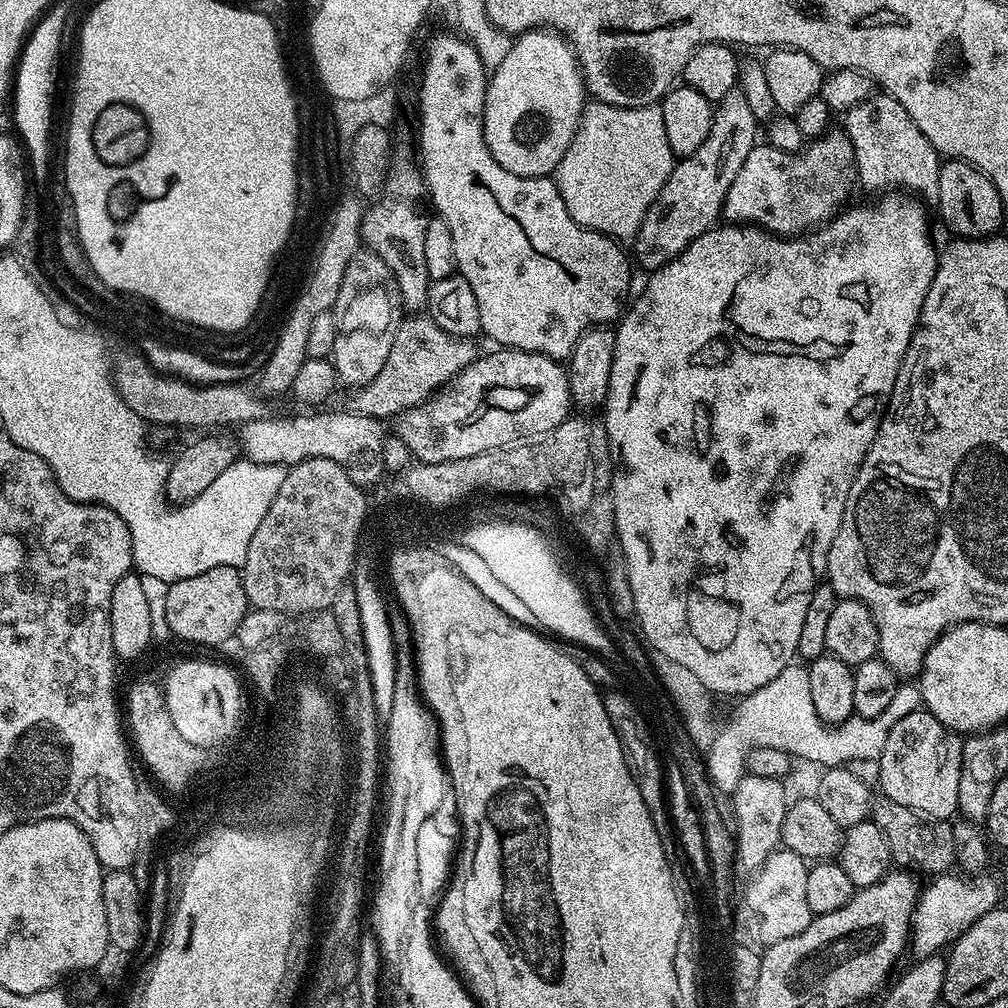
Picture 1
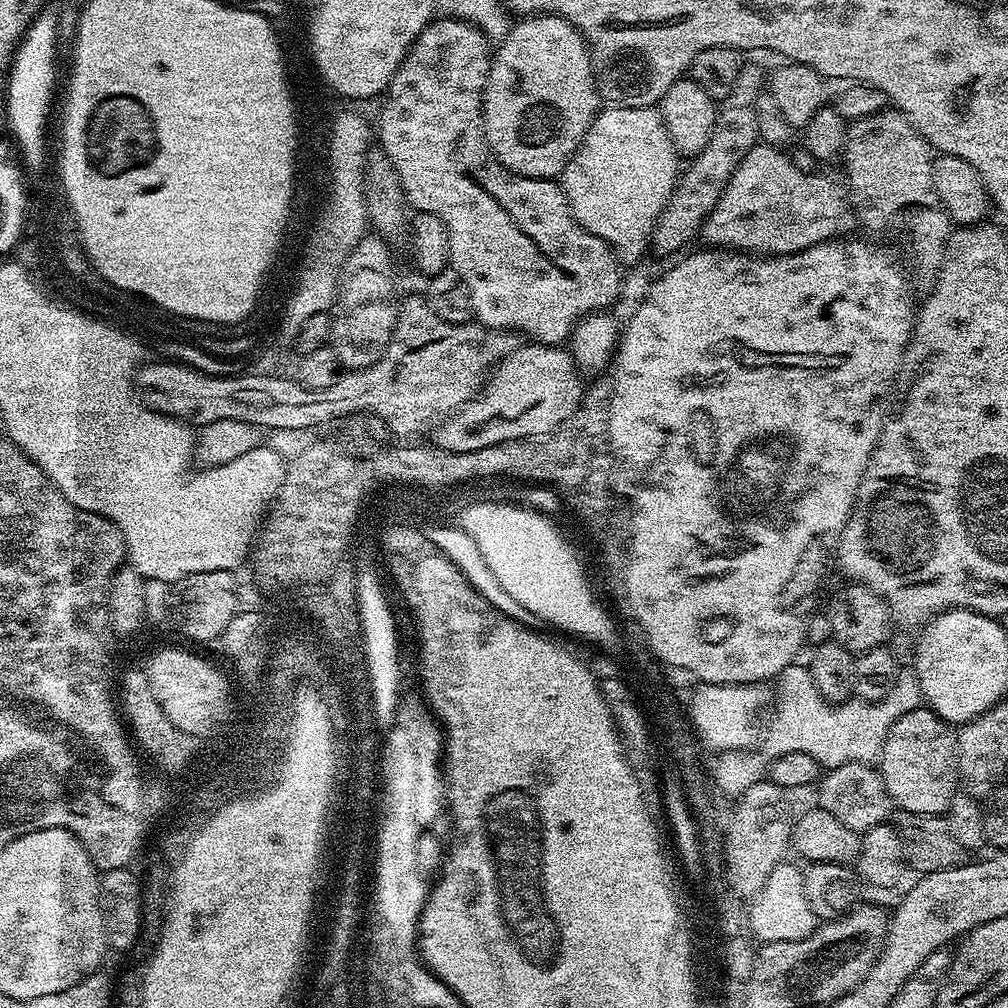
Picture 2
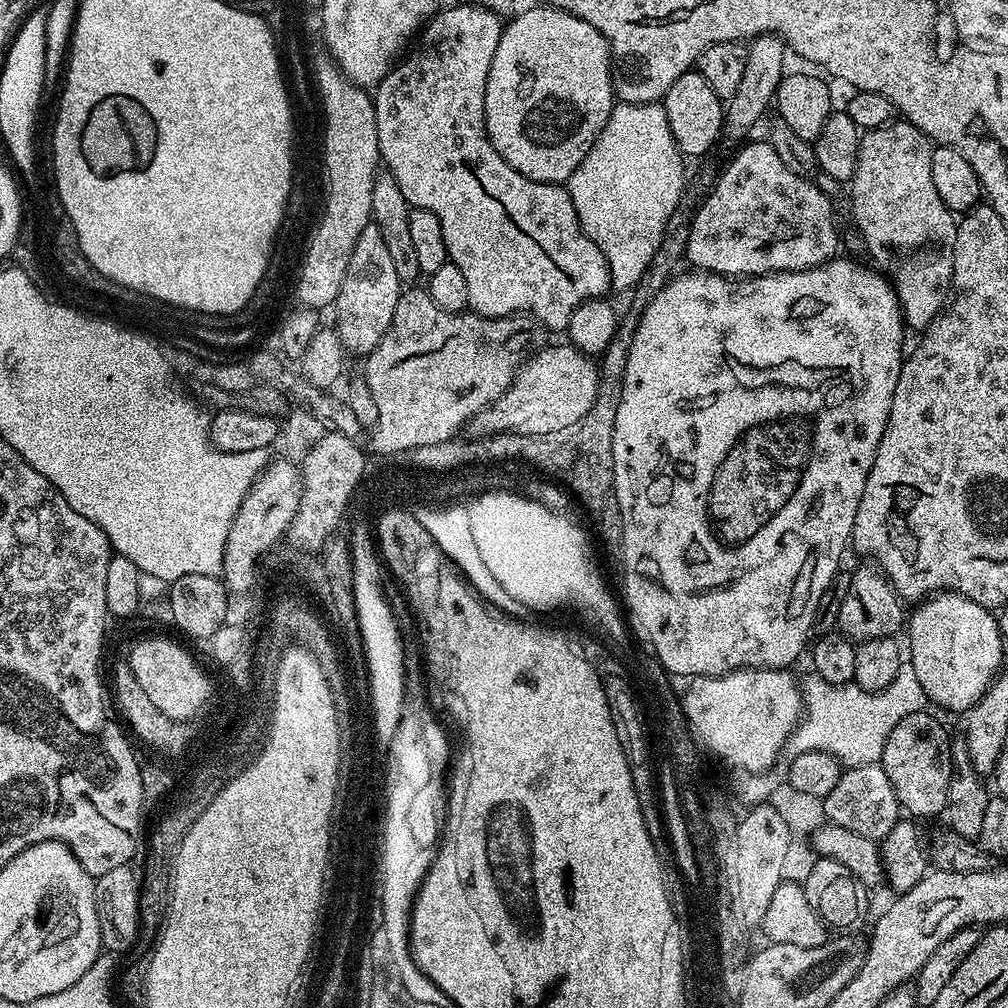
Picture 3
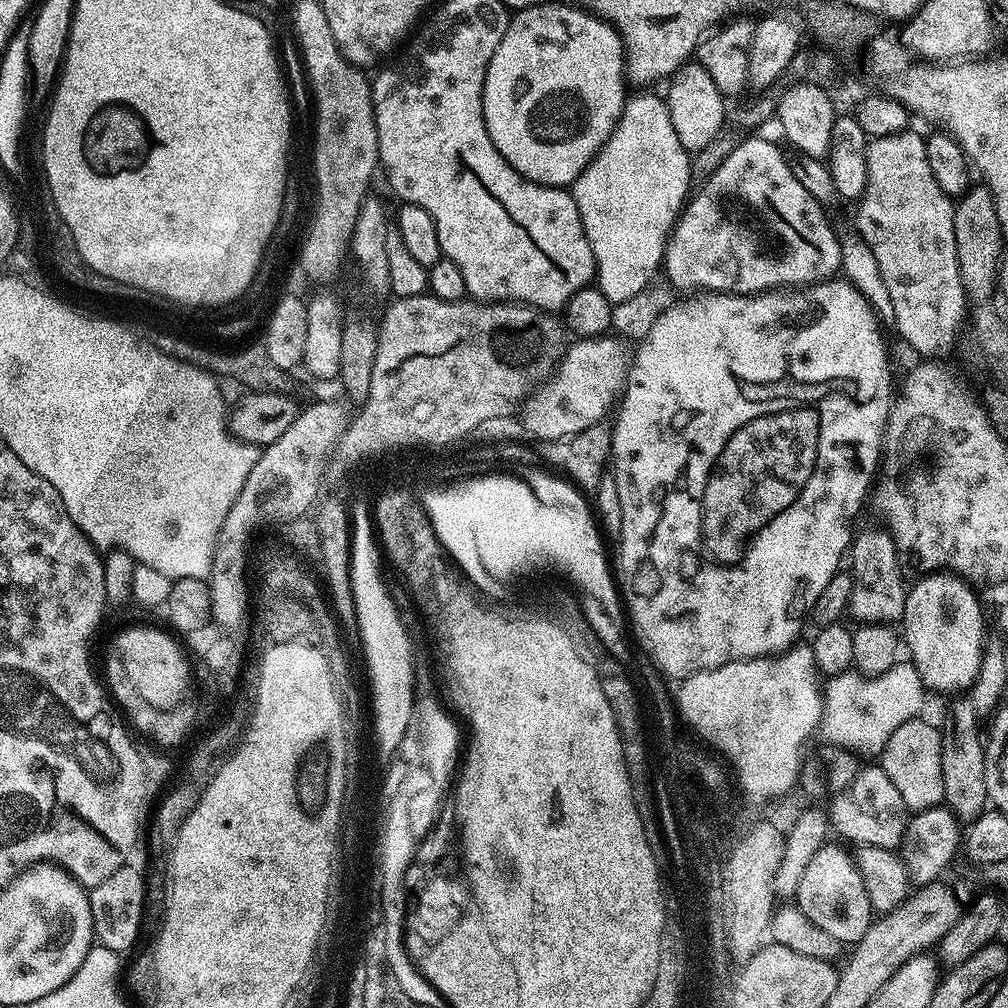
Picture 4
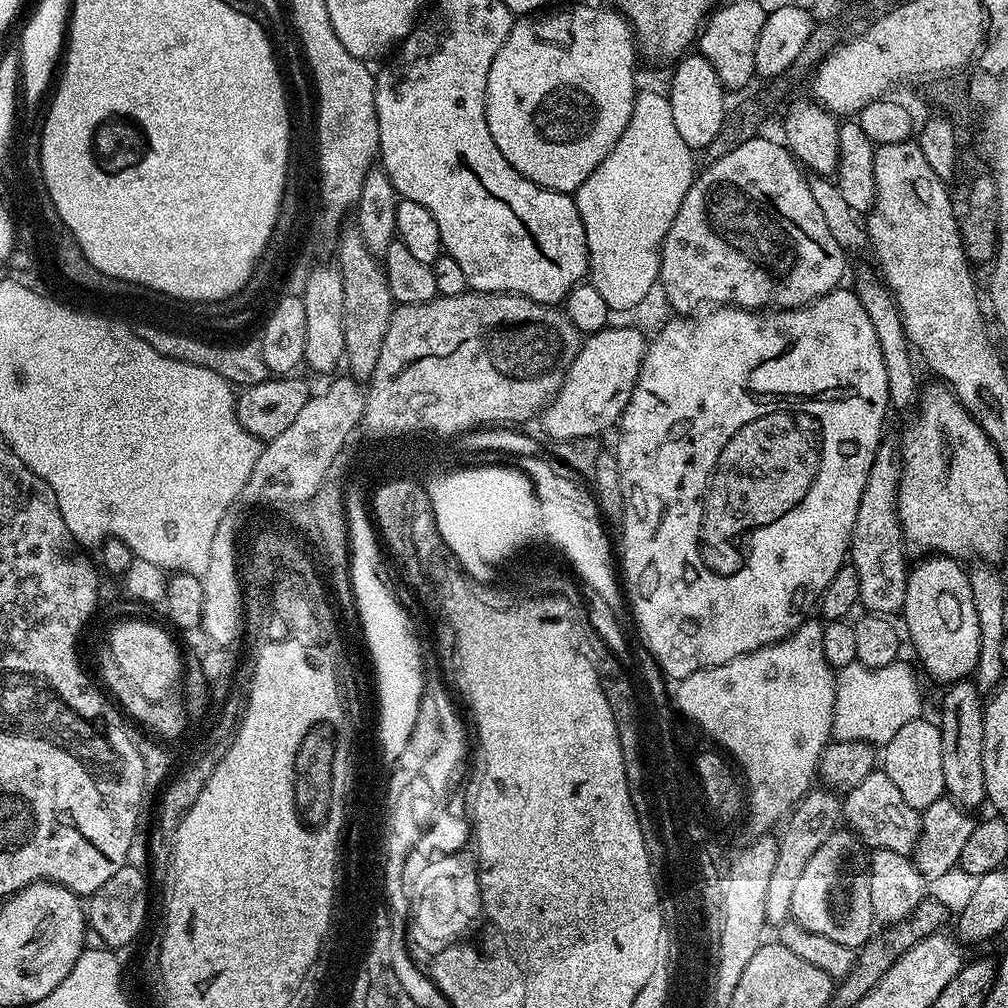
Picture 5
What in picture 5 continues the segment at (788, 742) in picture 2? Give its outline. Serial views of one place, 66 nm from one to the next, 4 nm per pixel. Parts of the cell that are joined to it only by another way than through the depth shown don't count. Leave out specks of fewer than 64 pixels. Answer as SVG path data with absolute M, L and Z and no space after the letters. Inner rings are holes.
M897 662L881 668L851 664L836 672L836 701L832 715L832 736L836 740L866 740L873 746L883 746L920 712L920 684L916 676Z

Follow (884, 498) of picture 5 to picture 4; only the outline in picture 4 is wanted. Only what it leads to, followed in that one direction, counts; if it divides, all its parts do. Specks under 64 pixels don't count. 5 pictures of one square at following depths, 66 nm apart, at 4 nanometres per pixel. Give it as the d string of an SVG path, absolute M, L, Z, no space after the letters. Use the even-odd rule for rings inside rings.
M881 530L881 532L864 532L855 537L850 545L850 560L852 556L852 593L848 603L848 612L850 616L856 619L860 624L891 624L903 621L904 607L906 606L906 583L904 576L900 573L900 560L896 550L896 541L892 539L890 532Z

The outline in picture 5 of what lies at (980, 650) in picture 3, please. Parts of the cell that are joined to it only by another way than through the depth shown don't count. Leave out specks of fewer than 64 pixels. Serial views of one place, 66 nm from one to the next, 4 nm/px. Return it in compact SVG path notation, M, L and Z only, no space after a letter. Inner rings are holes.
M939 554L921 560L924 561L908 573L902 609L903 627L907 639L908 636L912 639L912 648L921 666L934 679L941 680L941 685L947 686L953 680L971 677L976 670L980 653L980 627L974 594L970 590L968 572L960 569L963 568L961 561Z

